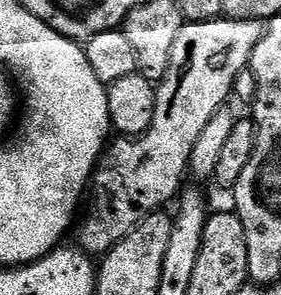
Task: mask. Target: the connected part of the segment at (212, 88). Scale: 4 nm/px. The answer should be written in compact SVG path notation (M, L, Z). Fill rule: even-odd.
M225 16L214 18L210 22L186 22L180 28L180 36L176 36L176 44L172 44L172 60L168 60L168 72L156 89L156 112L154 122L145 134L137 136L118 136L107 145L103 155L94 168L92 194L94 190L94 207L86 219L77 223L77 245L91 256L104 256L113 246L120 244L150 214L157 214L163 209L165 202L173 203L183 189L182 177L187 177L190 169L192 148L196 148L196 140L200 140L200 132L204 132L208 120L216 116L218 111L227 105L226 97L234 90L234 81L243 73L247 73L250 57L256 44L262 39L264 26L252 20L236 20Z

